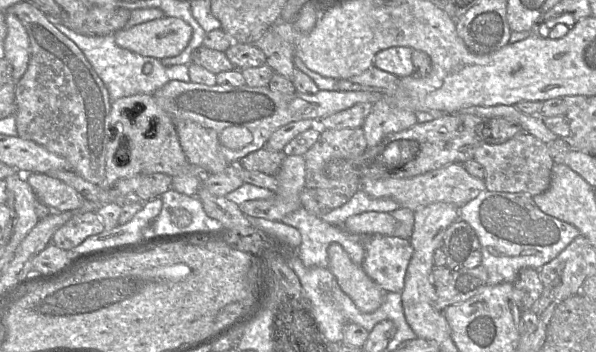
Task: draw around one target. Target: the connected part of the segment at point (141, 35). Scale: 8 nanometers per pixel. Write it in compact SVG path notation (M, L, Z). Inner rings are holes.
M164 16L148 22L134 25L128 29L117 31L115 42L119 47L132 51L142 56L153 57L159 60L179 55L189 44L193 29L184 20Z

